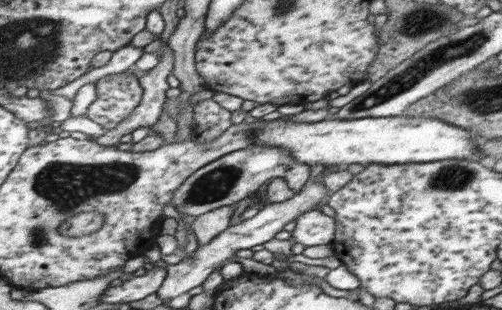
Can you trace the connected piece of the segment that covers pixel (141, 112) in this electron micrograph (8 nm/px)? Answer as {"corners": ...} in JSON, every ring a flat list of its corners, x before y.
{"corners":[[160,38,146,45,143,52,159,52,161,59,152,70,146,73,142,72,140,83,144,88,144,96,141,104,137,106,134,113,126,121,117,125,117,128,108,130,106,134,94,139,99,145,120,146,120,139,124,134,130,134,142,126,151,128,160,118,163,104,167,98,166,90,170,88,166,78,173,71,175,56,173,50,170,47,165,47]]}

